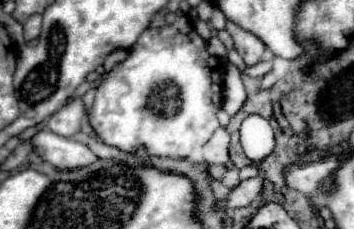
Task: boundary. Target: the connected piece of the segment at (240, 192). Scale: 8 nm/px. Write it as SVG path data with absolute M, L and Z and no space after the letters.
M250 178L250 180L244 180L240 182L230 194L226 200L222 202L216 202L216 210L234 210L234 208L240 208L240 206L248 206L256 194L262 190L262 178Z

